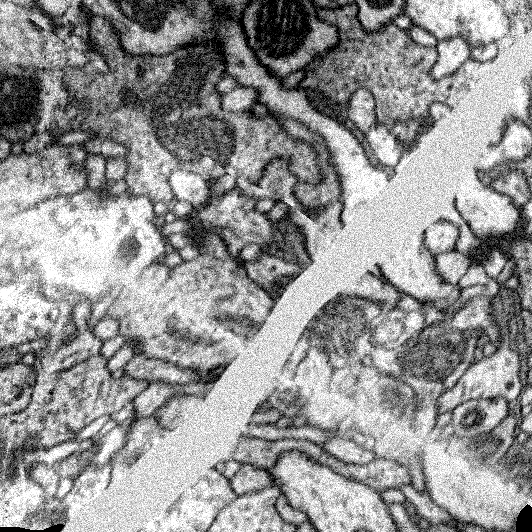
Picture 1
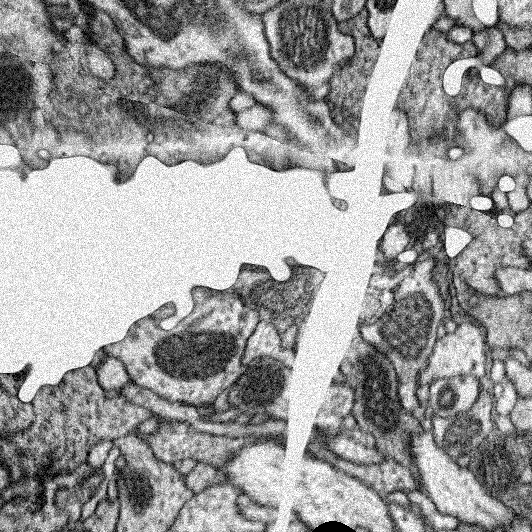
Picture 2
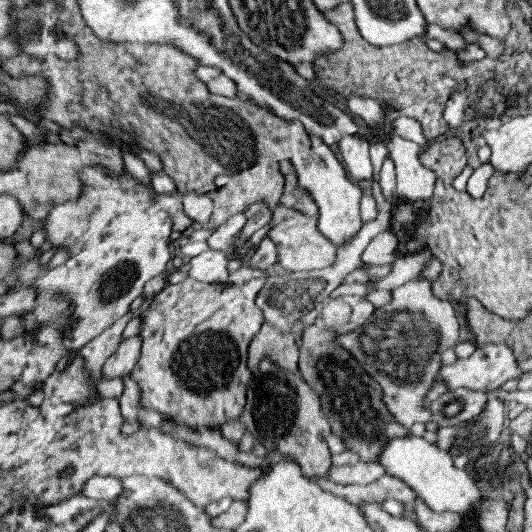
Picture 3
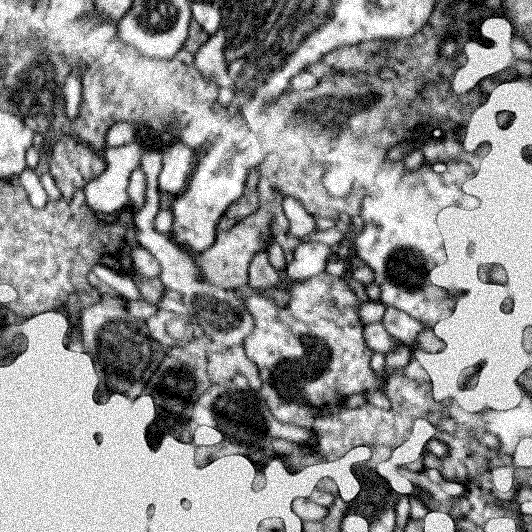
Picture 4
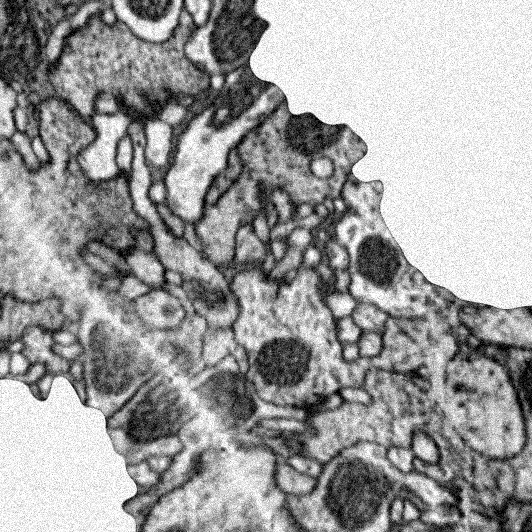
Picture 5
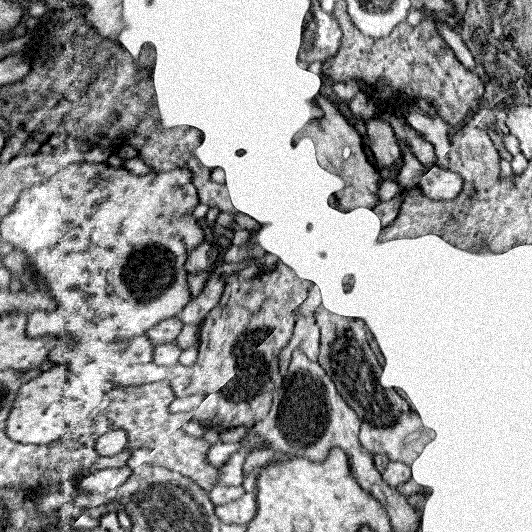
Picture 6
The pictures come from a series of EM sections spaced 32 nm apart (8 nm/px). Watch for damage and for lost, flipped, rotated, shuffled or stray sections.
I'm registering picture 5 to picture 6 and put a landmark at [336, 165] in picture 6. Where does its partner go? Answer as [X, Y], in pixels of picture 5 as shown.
[202, 166]

